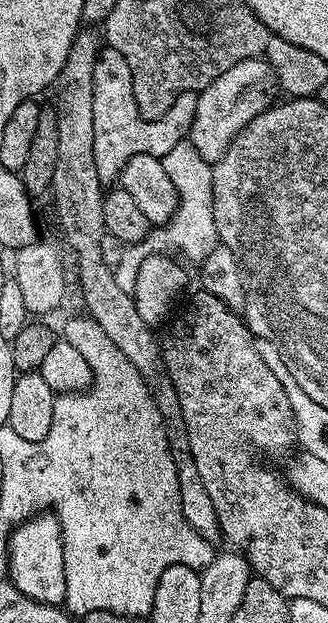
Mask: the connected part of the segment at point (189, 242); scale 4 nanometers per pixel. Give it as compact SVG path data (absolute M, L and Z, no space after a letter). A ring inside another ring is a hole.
M184 139L177 147L173 147L173 151L166 153L161 160L166 174L169 175L173 186L179 192L179 205L170 222L162 227L152 228L144 240L128 244L121 255L121 263L114 266L117 287L121 287L121 291L130 294L134 294L137 271L146 257L175 251L171 249L180 249L189 260L201 263L217 244L215 220L213 219L212 162L201 159L201 155L197 153L197 147L193 147L190 140L187 139Z

